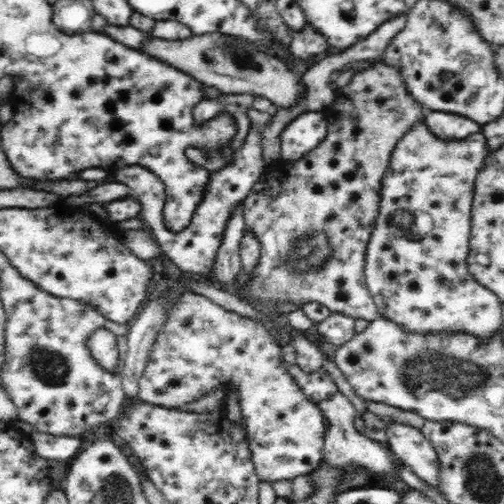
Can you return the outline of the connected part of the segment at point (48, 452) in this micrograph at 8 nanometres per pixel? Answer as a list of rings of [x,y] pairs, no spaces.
[[[32,432],[33,447],[37,453],[46,460],[60,460],[67,462],[70,457],[79,452],[82,444],[78,438],[68,436],[56,436],[52,433]]]

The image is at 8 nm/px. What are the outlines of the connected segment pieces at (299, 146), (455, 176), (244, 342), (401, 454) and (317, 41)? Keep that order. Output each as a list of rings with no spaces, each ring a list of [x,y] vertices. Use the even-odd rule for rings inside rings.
[[[304,112],[281,133],[281,153],[288,161],[301,159],[316,148],[328,133],[328,120],[323,112]]]
[[[424,121],[394,147],[389,170],[382,179],[379,215],[367,246],[364,279],[380,316],[388,317],[412,334],[464,333],[486,338],[503,326],[501,300],[470,274],[466,264],[472,194],[488,153],[484,133],[476,132],[462,140],[443,142],[428,131]]]
[[[186,291],[177,298],[165,308],[165,323],[154,341],[139,380],[137,399],[155,406],[178,409],[218,392],[221,390],[218,386],[226,386],[226,390],[238,388],[251,459],[259,480],[273,485],[278,480],[292,480],[309,474],[323,460],[327,421],[321,407],[305,395],[290,376],[288,368],[284,368],[280,360],[282,352],[280,346],[274,344],[273,334],[260,321],[230,312],[207,296]]]
[[[390,419],[384,421],[387,423],[387,442],[394,454],[422,481],[436,489],[440,488],[441,461],[421,429]]]
[[[309,24],[304,25],[302,30],[289,29],[291,43],[289,44],[290,55],[309,63],[314,61],[314,56],[326,53],[328,44],[326,38],[318,31],[310,28]]]

